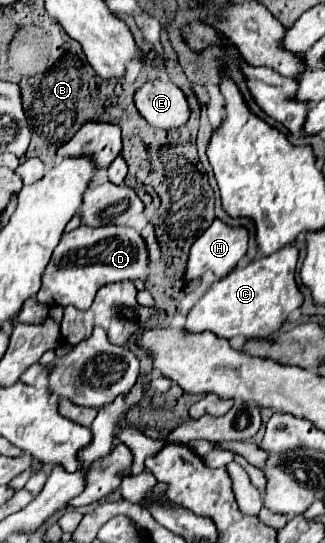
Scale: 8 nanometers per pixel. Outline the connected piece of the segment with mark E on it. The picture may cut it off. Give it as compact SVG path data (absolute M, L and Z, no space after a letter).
M170 80L146 82L136 92L138 112L154 126L162 130L180 128L190 120L190 106L186 94Z

